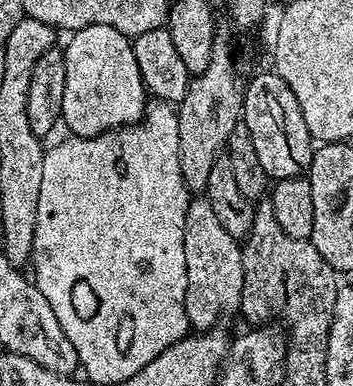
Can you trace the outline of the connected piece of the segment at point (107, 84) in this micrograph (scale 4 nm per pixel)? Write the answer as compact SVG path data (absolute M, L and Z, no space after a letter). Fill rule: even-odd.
M95 24L72 31L69 46L64 47L67 64L67 89L63 92L61 117L69 125L68 133L79 138L94 138L104 130L116 130L119 126L131 126L140 121L147 105L147 91L141 83L139 64L135 64L133 43L115 28Z

